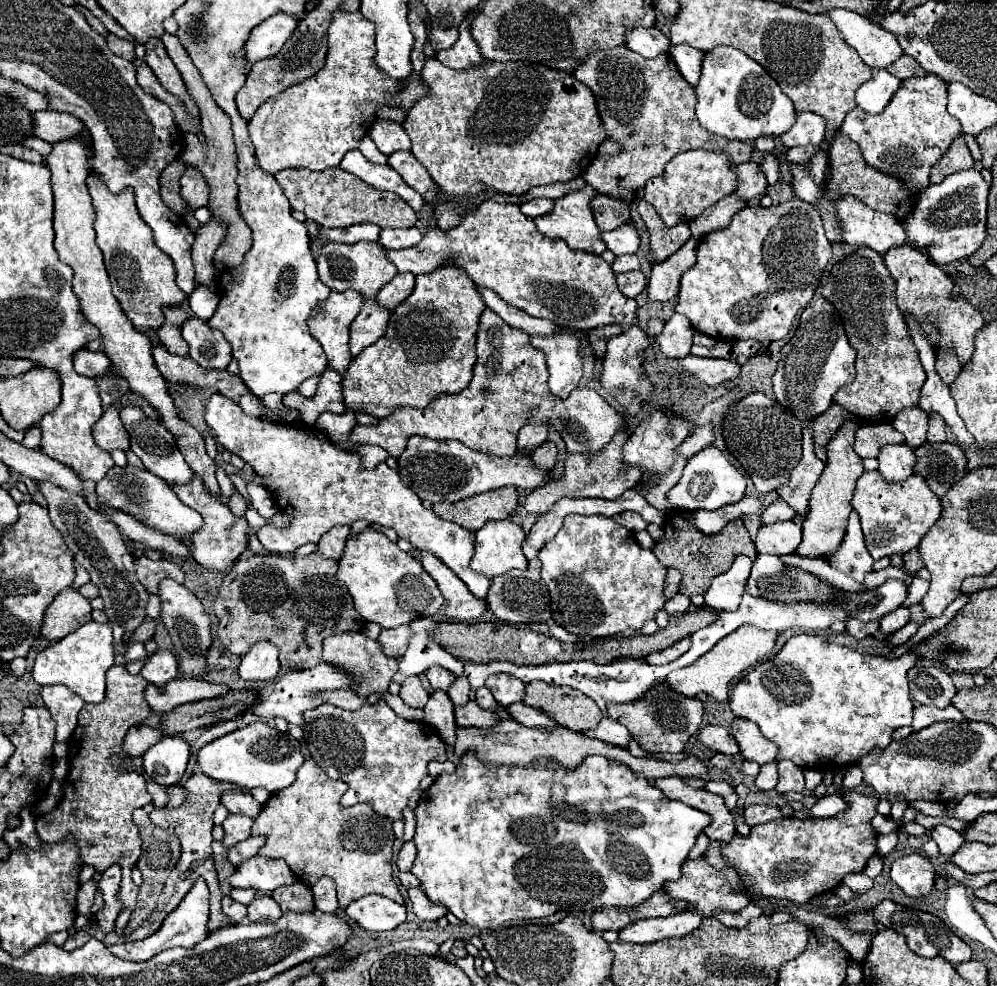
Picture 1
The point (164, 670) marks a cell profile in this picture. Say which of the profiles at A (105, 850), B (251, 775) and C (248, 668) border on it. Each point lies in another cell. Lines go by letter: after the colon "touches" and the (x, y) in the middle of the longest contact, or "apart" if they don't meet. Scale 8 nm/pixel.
A: touches (144, 678)
B: apart
C: apart

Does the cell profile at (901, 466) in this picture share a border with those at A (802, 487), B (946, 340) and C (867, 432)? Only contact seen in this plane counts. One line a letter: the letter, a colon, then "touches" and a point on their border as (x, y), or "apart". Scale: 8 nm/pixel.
A: apart
B: apart
C: touches (887, 445)

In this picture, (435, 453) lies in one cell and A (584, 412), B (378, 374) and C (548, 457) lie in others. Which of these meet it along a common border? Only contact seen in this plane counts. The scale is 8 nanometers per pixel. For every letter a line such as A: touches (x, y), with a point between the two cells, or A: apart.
A: touches (457, 440)
B: apart
C: touches (536, 464)

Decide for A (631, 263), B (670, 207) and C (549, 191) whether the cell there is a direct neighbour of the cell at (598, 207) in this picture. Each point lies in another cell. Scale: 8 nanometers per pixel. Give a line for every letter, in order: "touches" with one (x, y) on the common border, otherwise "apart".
A: apart
B: apart
C: apart

